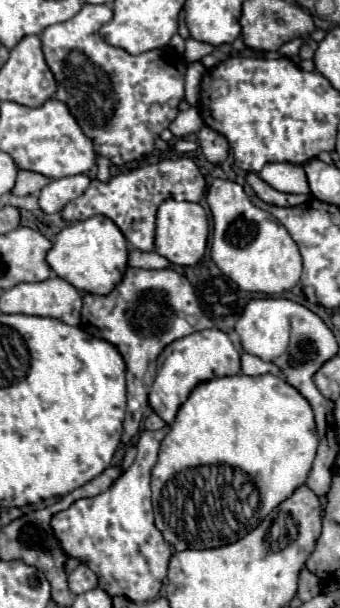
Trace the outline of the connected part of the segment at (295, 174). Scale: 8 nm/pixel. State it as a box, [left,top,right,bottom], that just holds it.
[258,163,310,193]

